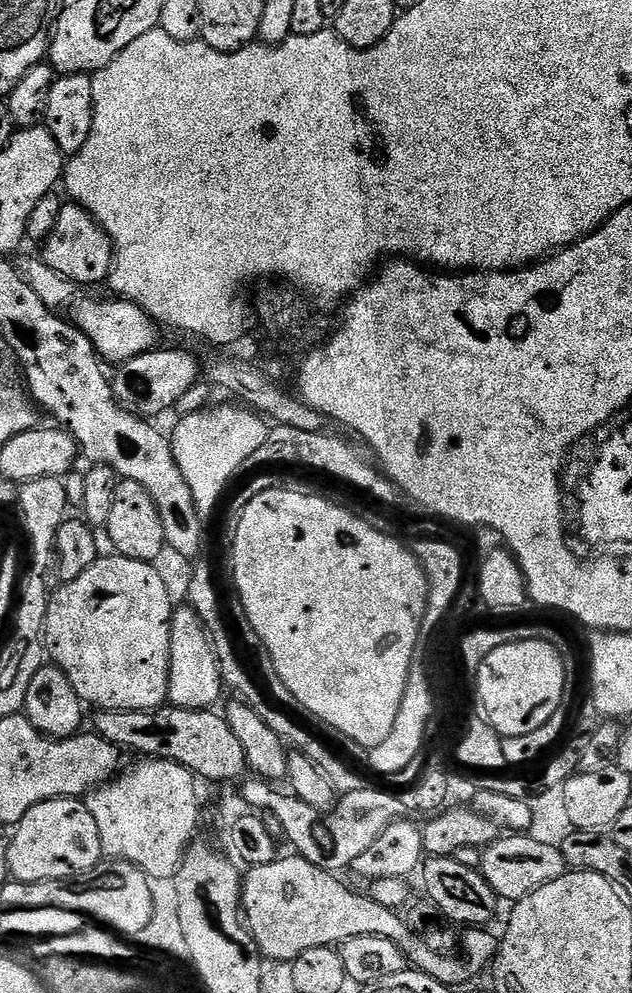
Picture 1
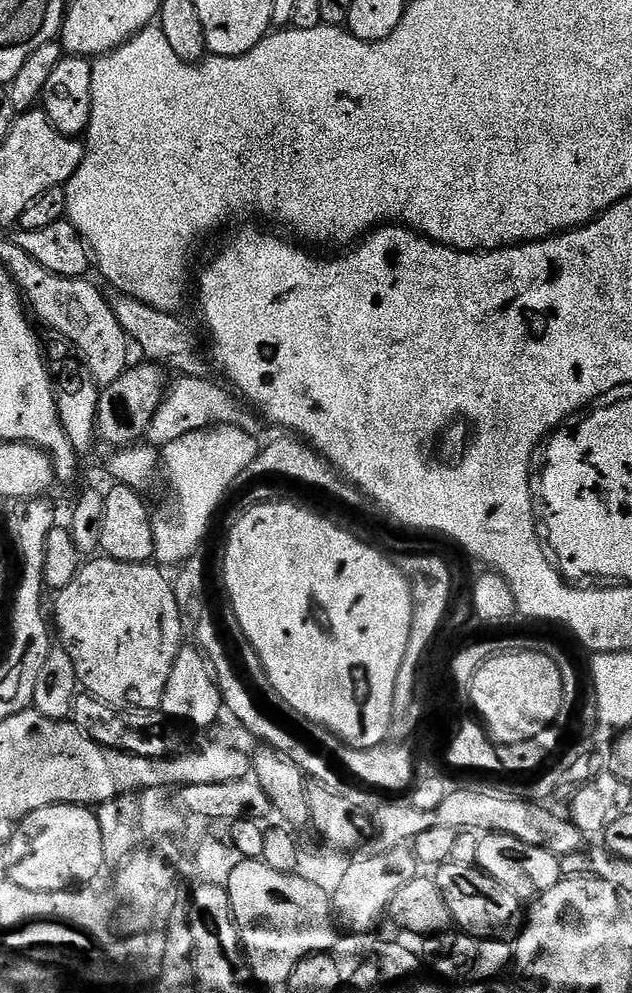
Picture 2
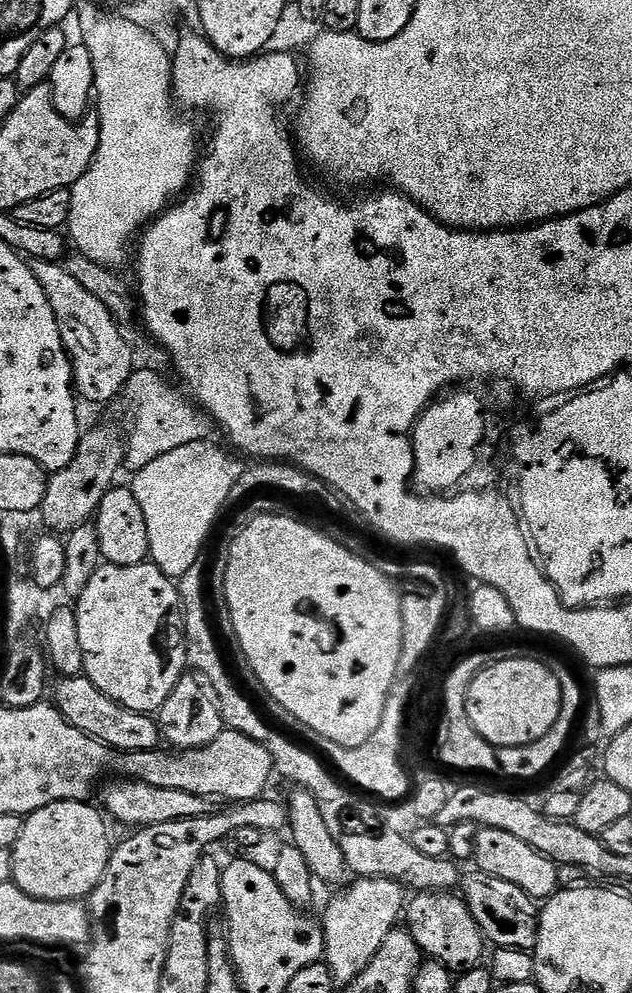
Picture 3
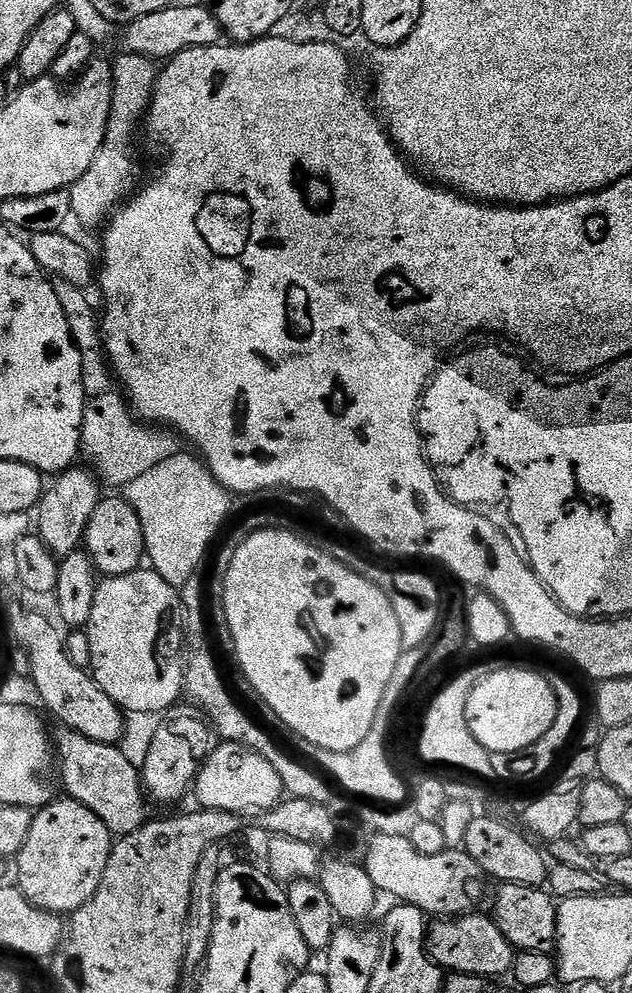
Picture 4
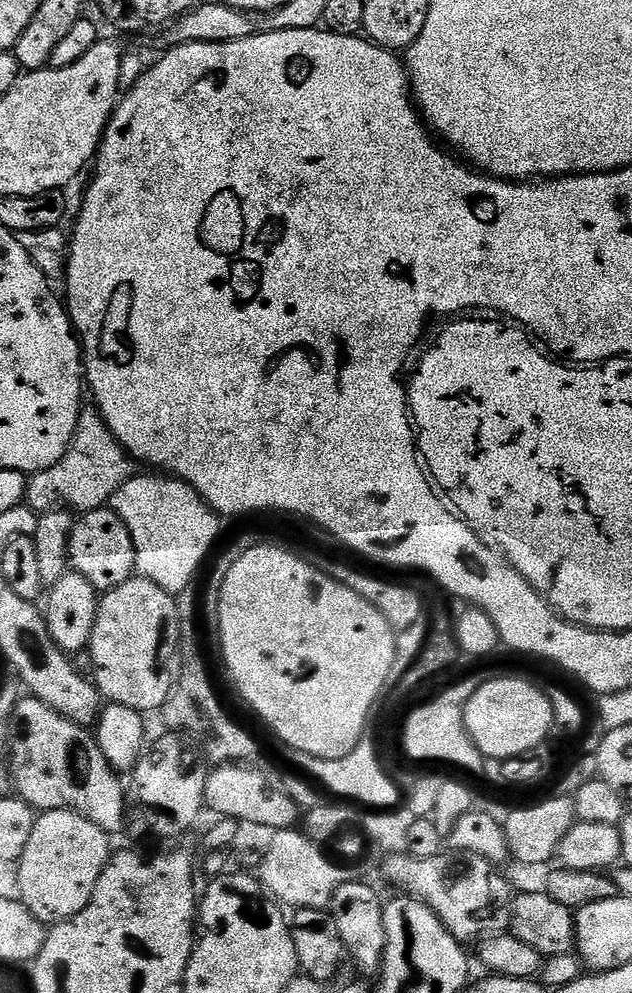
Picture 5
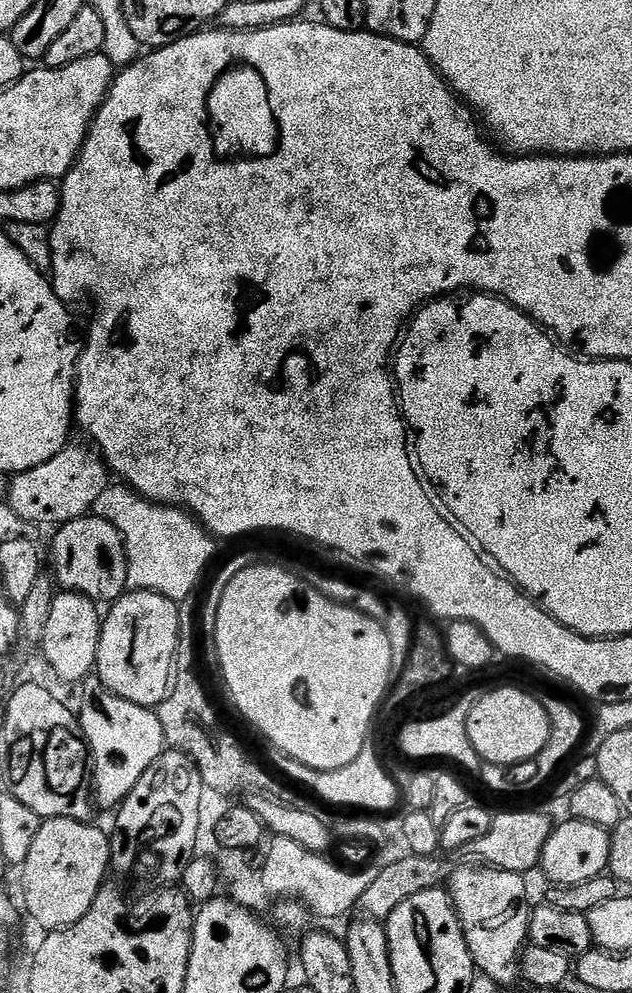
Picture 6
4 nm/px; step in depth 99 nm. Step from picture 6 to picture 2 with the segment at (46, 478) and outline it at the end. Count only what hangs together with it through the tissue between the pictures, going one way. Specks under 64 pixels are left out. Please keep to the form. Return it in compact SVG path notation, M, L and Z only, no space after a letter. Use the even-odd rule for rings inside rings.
M177 377L173 386L167 389L164 400L155 412L146 436L149 443L156 448L163 448L177 438L197 432L200 429L215 427L218 424L232 425L246 434L257 438L268 430L267 423L251 407L248 407L233 393L228 394L222 387L208 381L207 377Z

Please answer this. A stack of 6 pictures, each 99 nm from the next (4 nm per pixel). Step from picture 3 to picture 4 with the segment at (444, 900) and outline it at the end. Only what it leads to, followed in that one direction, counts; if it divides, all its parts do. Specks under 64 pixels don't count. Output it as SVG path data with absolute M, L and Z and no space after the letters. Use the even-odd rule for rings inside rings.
M465 914L451 918L436 918L427 925L424 949L438 967L449 973L461 972L471 976L507 977L512 970L514 949L512 943L498 930L491 915Z

